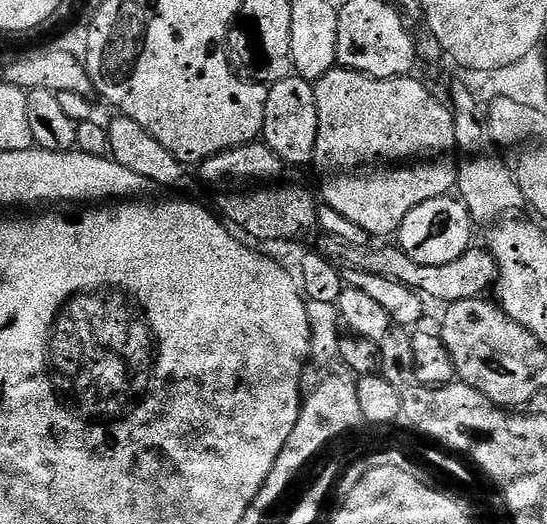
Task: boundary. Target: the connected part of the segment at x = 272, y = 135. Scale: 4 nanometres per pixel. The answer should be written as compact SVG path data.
M293 75L271 86L266 99L266 119L262 134L263 144L290 167L311 166L316 155L318 139L318 103L313 82Z

